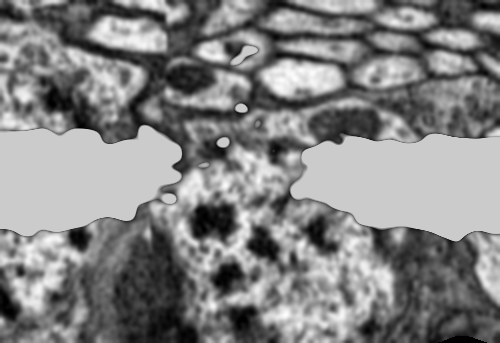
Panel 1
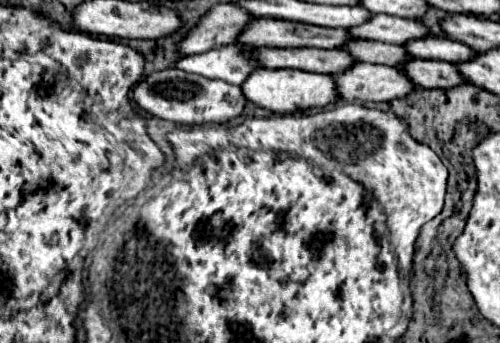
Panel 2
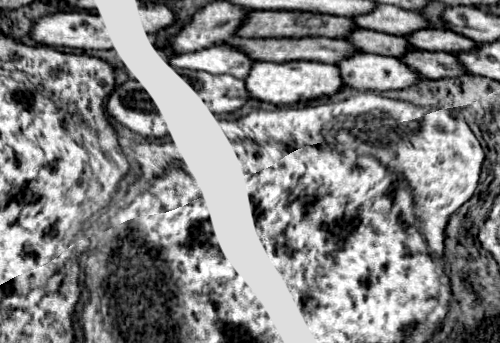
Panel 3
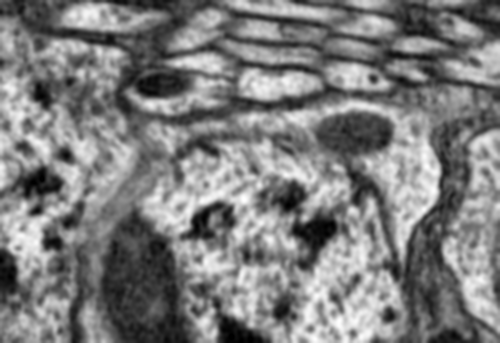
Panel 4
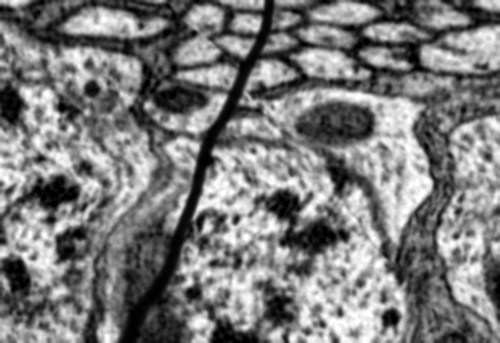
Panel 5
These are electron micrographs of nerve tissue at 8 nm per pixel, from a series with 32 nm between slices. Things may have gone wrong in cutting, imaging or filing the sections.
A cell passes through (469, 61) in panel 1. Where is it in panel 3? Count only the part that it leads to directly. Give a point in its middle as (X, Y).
(431, 65)

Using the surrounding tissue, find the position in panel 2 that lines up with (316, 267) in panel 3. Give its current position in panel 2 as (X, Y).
(292, 278)

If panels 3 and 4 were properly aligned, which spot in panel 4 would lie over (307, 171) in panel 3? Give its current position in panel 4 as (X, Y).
(281, 175)

